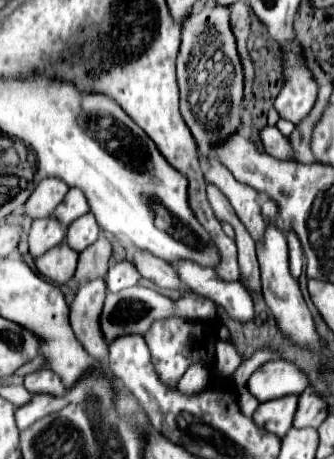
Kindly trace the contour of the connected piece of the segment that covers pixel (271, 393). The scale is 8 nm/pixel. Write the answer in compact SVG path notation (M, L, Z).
M271 360L251 374L247 388L259 402L267 402L287 394L301 394L307 388L307 376L291 362Z

